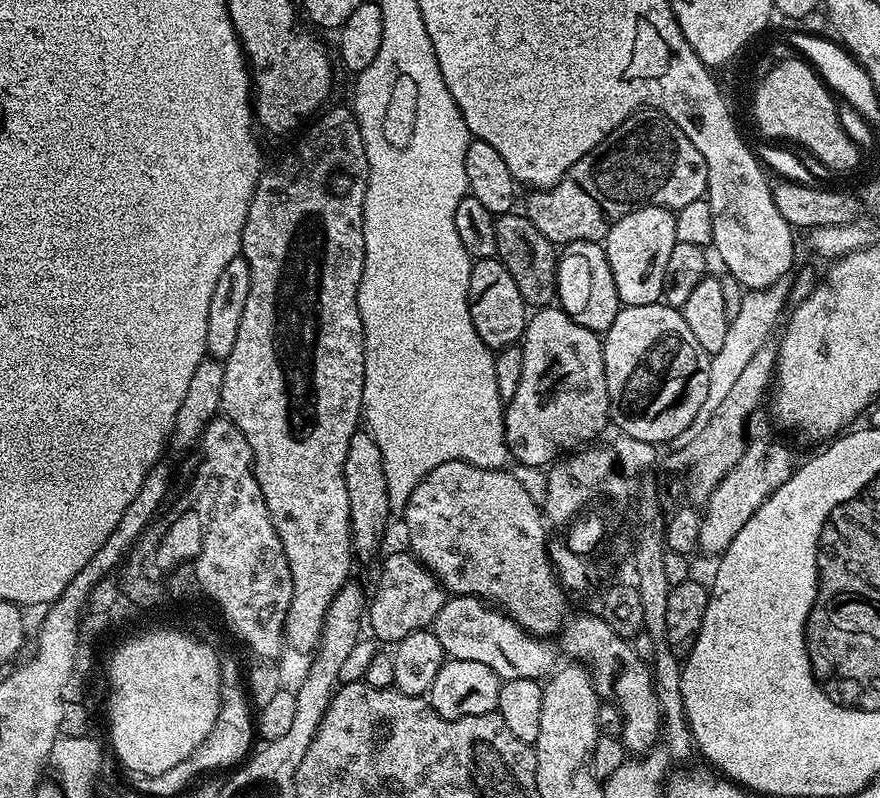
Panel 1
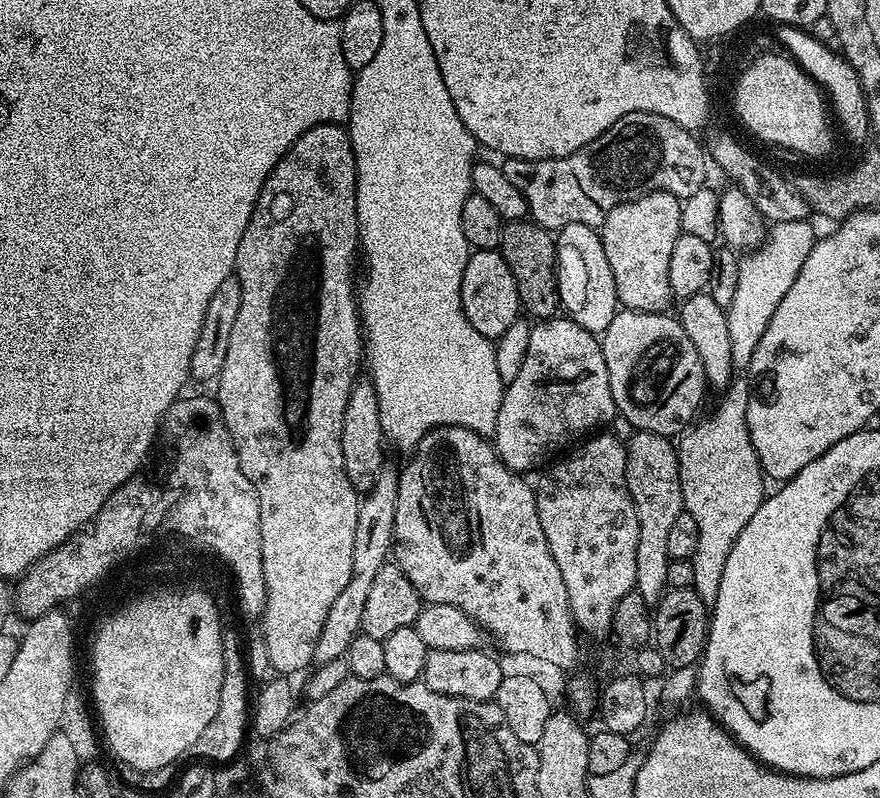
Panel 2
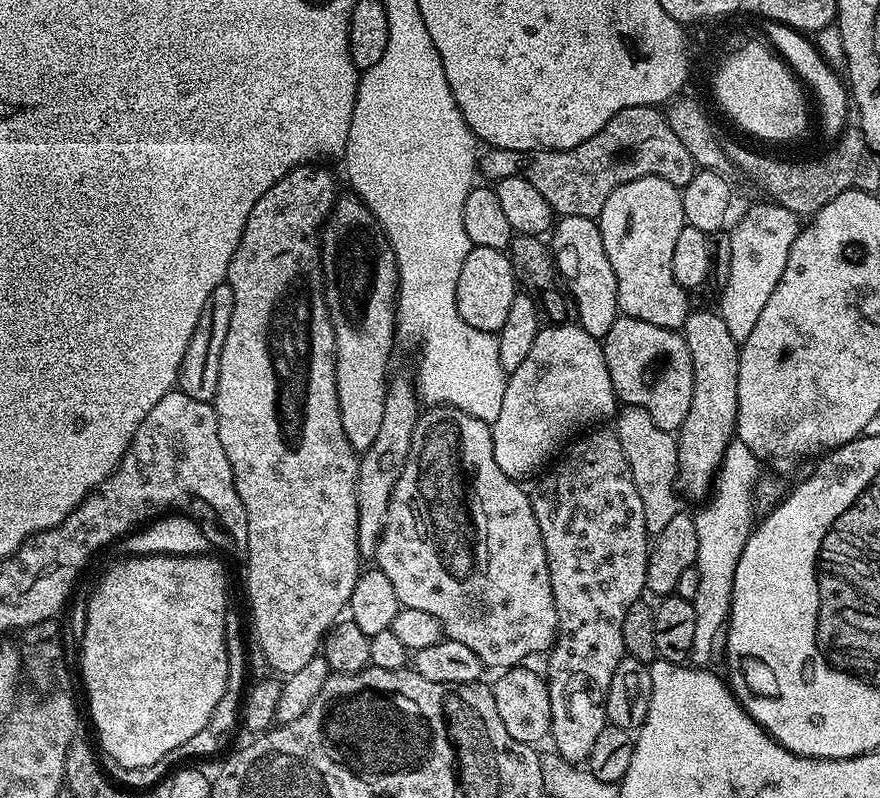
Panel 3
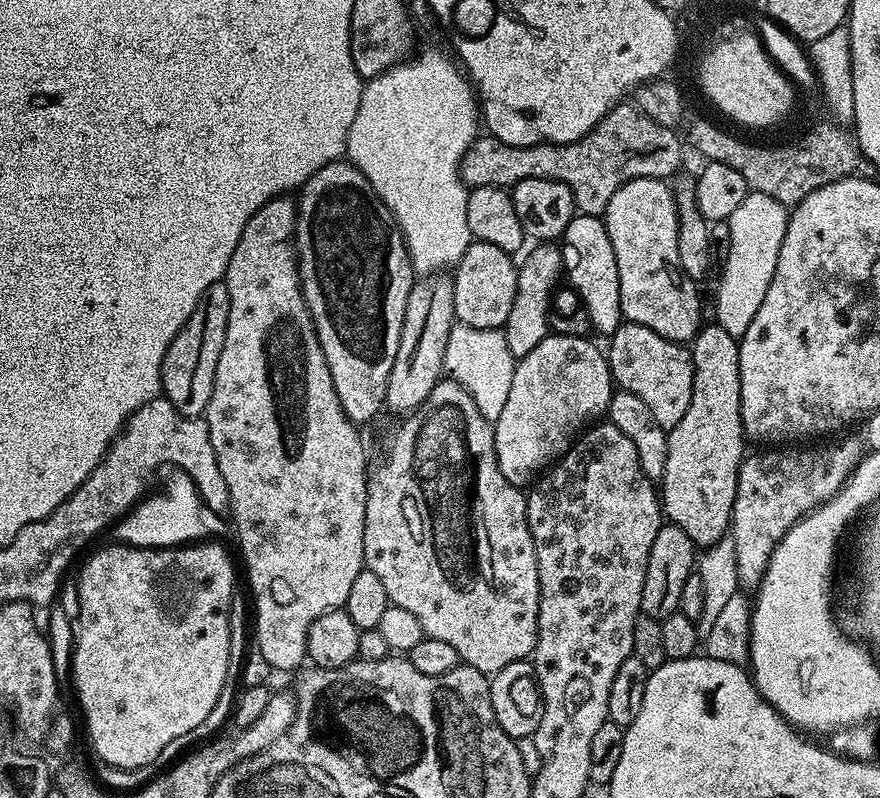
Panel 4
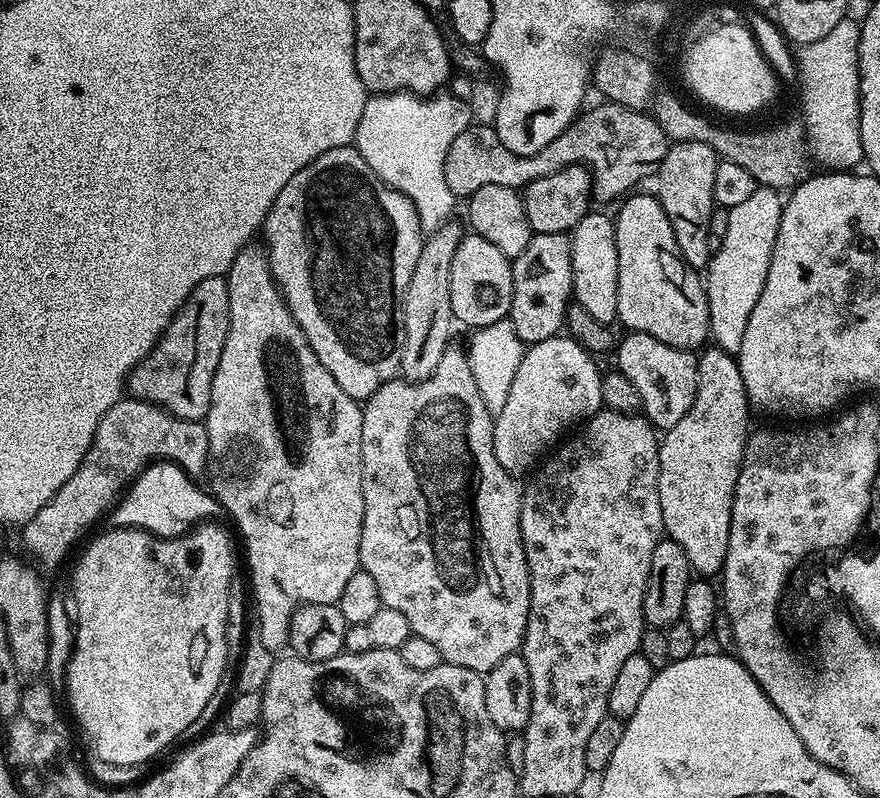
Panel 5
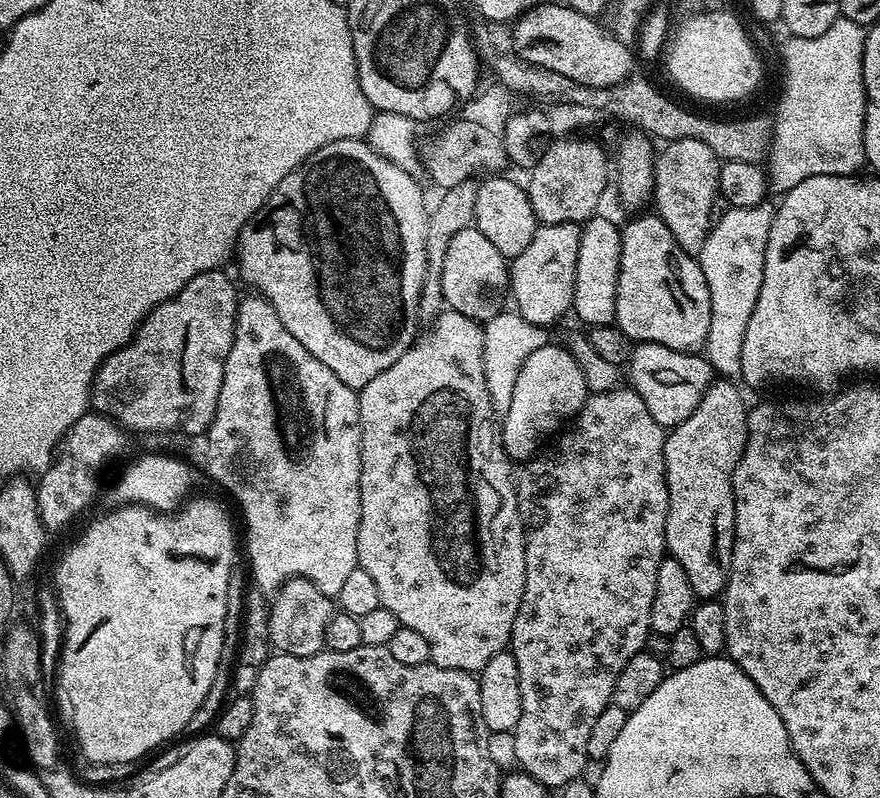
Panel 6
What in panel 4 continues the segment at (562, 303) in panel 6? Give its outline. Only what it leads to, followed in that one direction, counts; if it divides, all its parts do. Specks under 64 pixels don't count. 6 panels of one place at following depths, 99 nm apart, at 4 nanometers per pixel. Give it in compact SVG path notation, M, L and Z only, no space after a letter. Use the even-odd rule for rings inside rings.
M540 242L535 245L536 248L524 261L519 261L516 269L516 293L514 294L514 306L510 306L510 318L506 318L502 329L506 338L506 346L510 346L510 354L514 357L522 357L530 354L538 342L542 342L550 335L550 313L552 310L552 298L558 287L558 281L562 276L562 252L555 243Z

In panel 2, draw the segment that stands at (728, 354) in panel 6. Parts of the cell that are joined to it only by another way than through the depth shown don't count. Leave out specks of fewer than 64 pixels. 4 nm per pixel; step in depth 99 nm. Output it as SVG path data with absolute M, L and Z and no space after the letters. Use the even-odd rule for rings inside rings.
M808 220L772 224L767 229L763 244L740 260L738 286L735 288L734 300L726 309L733 369L747 369L750 358L754 358L758 342L762 342L762 334L766 334L766 326L770 326L770 318L774 318L774 310L778 310L778 302L786 298L786 290L794 286L794 278L798 278L802 262L806 262L810 250L816 245L818 232L810 225Z

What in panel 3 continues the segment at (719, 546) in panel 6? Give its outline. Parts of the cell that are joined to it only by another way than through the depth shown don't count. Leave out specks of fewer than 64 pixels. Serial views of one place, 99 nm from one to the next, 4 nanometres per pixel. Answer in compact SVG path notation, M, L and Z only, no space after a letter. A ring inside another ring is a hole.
M689 311L682 329L686 346L692 351L694 366L694 394L686 422L678 429L679 491L697 502L703 501L712 491L712 482L724 457L726 446L736 435L738 414L738 366L741 345L730 338L730 329L722 322L719 311Z

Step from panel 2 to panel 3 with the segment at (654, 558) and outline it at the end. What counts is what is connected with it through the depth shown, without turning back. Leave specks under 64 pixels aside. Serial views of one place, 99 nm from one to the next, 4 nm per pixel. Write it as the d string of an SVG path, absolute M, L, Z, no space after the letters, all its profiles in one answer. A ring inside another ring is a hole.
M633 404L621 407L614 417L614 431L622 446L622 454L626 454L626 462L630 466L630 478L634 478L634 486L638 490L638 498L642 498L642 514L646 517L646 530L649 537L655 538L674 514L682 511L681 493L678 491L678 442L671 432L662 430L646 410Z

